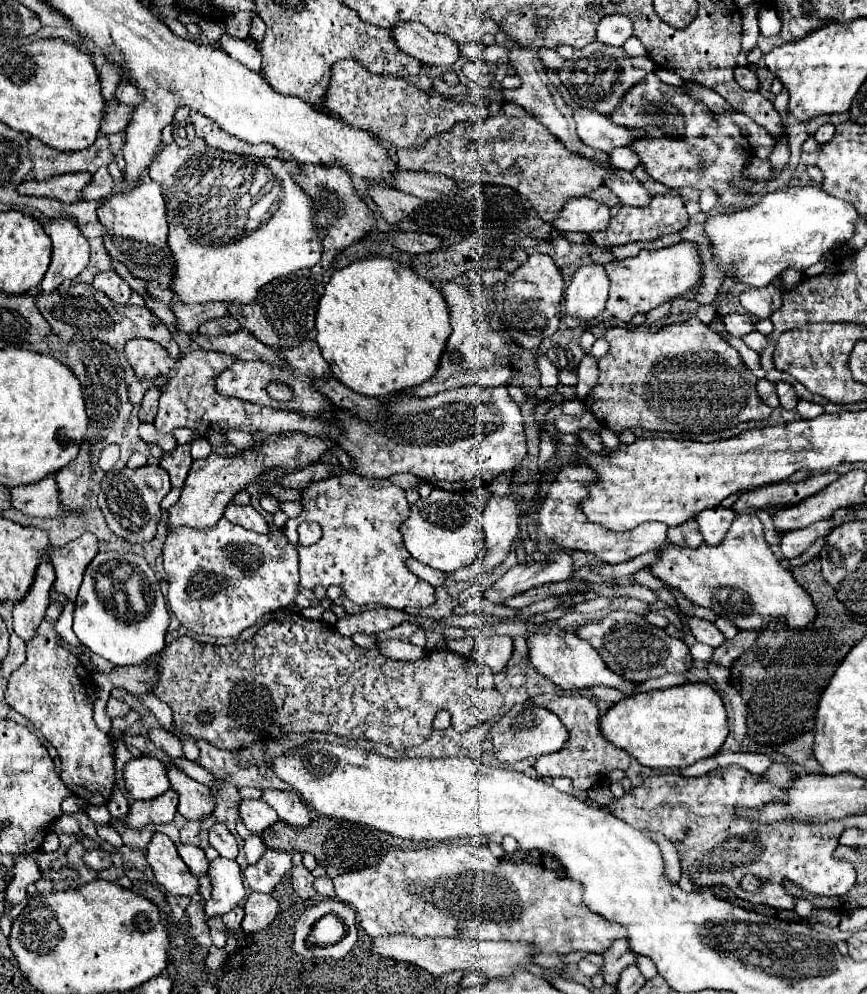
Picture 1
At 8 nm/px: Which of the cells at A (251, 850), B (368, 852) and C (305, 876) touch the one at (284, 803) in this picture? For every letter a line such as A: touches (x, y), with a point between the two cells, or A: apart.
A: apart
B: touches (295, 826)
C: apart

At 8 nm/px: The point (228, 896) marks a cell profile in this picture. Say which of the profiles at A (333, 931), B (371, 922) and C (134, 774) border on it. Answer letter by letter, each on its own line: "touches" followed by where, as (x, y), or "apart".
A: apart
B: apart
C: apart

